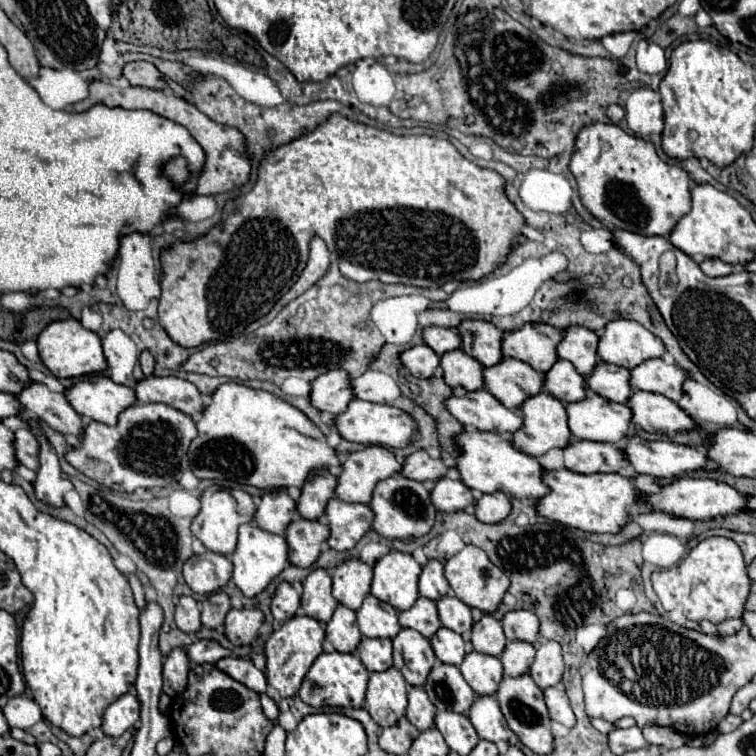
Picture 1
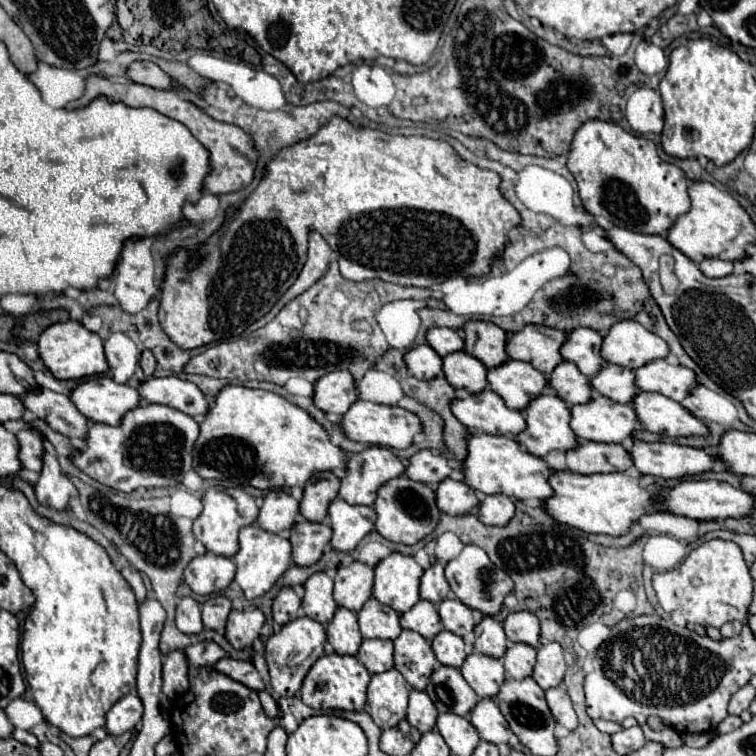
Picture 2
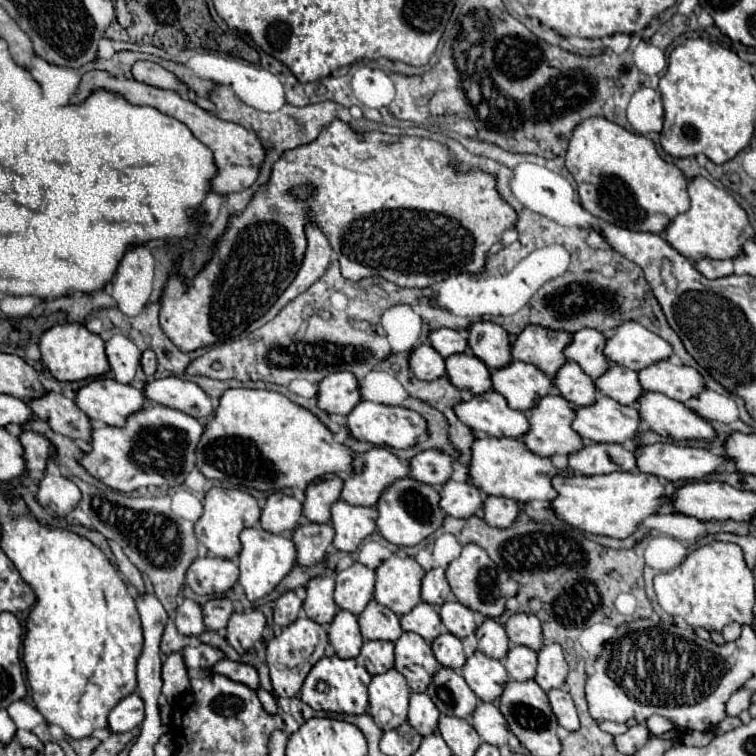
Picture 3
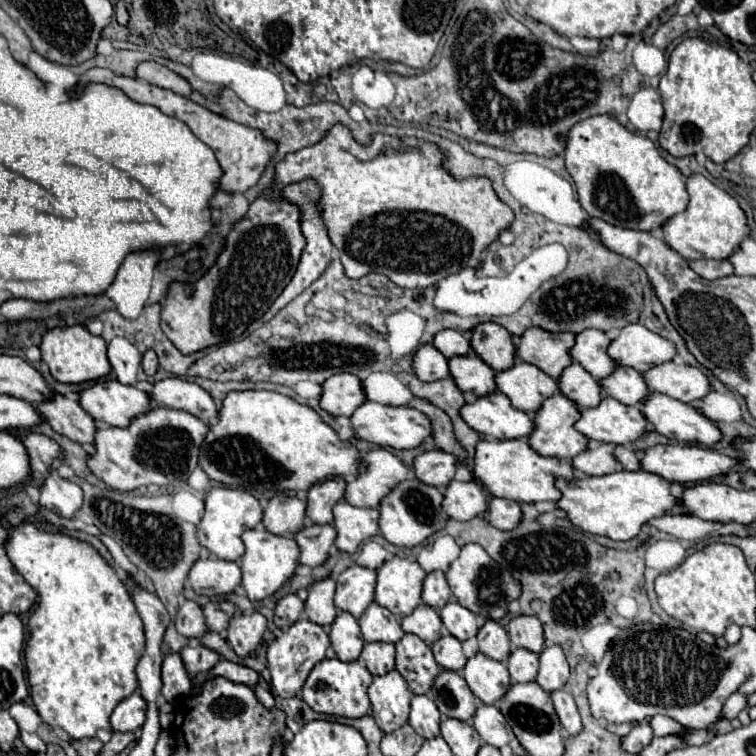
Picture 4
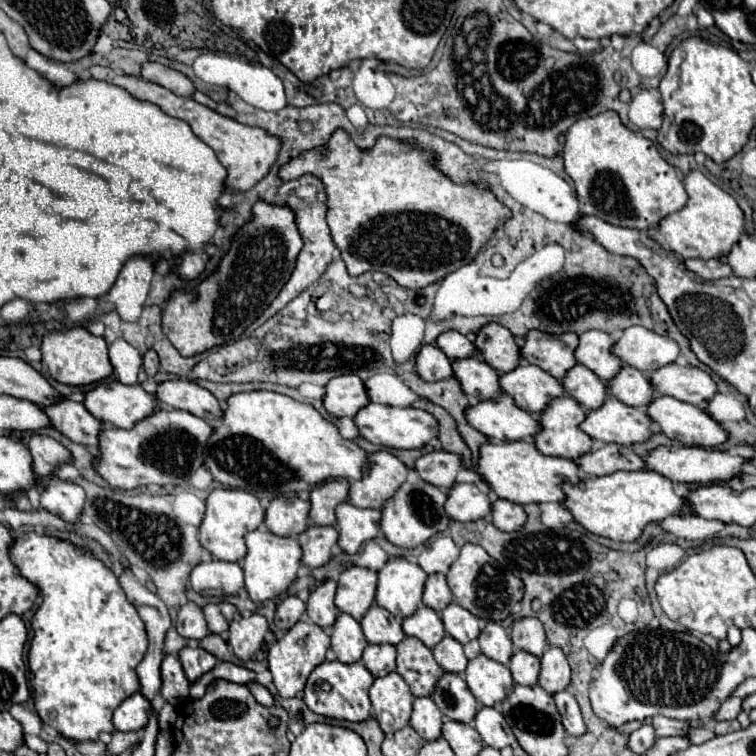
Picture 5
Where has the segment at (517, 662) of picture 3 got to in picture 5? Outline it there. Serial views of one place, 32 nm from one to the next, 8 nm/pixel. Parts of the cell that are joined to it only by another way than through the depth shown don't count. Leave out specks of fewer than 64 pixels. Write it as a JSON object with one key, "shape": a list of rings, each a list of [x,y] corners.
{"shape":[[[518,650],[512,660],[510,660],[510,672],[516,684],[524,686],[536,686],[538,684],[538,674],[540,674],[540,658],[532,656],[528,652]]]}

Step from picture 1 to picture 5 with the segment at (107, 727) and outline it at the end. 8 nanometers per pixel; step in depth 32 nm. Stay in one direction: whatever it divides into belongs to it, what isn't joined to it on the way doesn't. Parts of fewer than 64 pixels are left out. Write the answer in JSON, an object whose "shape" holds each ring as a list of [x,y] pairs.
{"shape":[[[140,692],[126,698],[114,712],[114,728],[120,732],[128,730],[142,730],[148,724],[152,714],[150,700],[146,700]]]}

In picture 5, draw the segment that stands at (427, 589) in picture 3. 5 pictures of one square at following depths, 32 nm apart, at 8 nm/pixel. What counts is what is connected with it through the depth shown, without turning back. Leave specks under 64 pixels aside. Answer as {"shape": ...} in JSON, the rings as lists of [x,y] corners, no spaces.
{"shape":[[[432,574],[424,586],[424,604],[436,612],[442,612],[452,602],[452,592],[442,574]]]}

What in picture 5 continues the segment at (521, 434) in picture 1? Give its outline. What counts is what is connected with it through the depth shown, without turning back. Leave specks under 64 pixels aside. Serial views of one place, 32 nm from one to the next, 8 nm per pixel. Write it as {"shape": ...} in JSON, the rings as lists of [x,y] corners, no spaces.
{"shape":[[[570,396],[554,398],[542,412],[542,432],[534,438],[536,448],[548,456],[576,460],[592,450],[594,440],[580,428],[586,410]]]}

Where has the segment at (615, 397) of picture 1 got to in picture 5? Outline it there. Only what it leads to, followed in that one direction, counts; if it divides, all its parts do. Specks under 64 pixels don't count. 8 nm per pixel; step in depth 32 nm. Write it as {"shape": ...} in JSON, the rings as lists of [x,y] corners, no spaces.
{"shape":[[[632,366],[622,368],[622,372],[608,382],[608,388],[628,406],[648,406],[654,400],[654,386],[650,378]]]}

